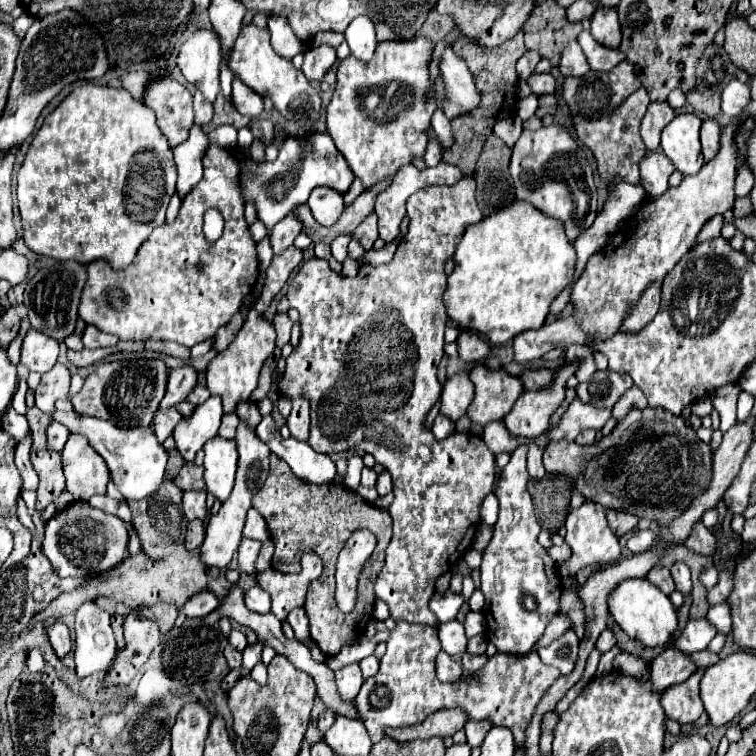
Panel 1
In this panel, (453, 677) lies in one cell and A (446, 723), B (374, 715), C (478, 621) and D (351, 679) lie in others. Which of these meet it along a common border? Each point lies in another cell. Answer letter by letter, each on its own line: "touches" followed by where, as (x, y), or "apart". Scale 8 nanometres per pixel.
A: apart
B: touches (436, 674)
C: apart
D: apart

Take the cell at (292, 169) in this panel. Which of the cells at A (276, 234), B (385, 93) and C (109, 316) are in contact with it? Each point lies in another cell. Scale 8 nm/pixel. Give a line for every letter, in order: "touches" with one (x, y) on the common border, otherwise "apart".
A: touches (279, 221)
B: touches (341, 155)
C: touches (238, 176)

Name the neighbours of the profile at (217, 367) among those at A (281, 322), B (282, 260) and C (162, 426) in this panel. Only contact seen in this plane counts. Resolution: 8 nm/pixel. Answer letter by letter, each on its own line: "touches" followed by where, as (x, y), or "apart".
A: touches (275, 333)
B: touches (258, 311)
C: apart

